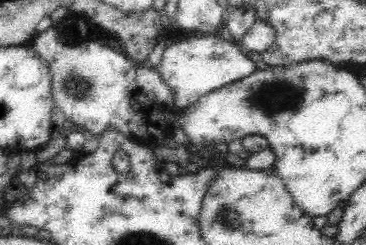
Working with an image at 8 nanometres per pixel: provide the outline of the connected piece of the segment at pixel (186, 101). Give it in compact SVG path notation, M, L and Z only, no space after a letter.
M208 35L176 40L164 50L161 60L162 63L156 70L162 81L170 86L176 109L186 109L198 102L202 96L232 84L236 80L242 80L257 70L255 57L244 55L227 36L217 38Z

